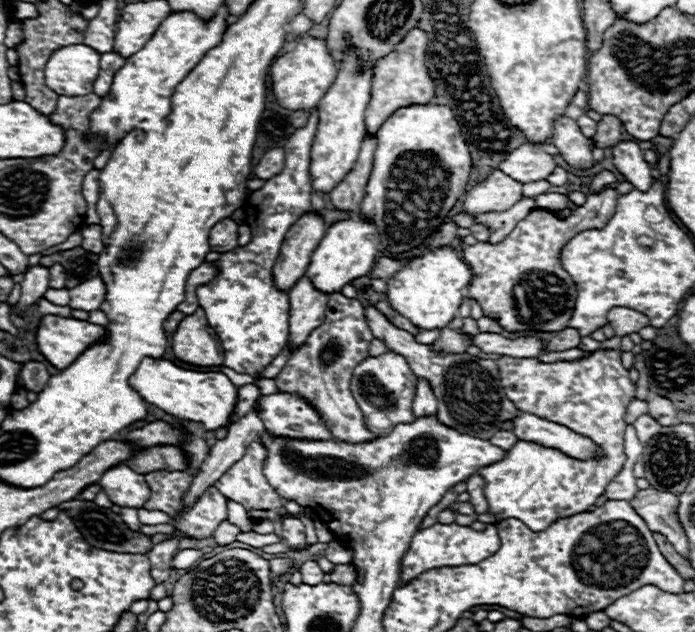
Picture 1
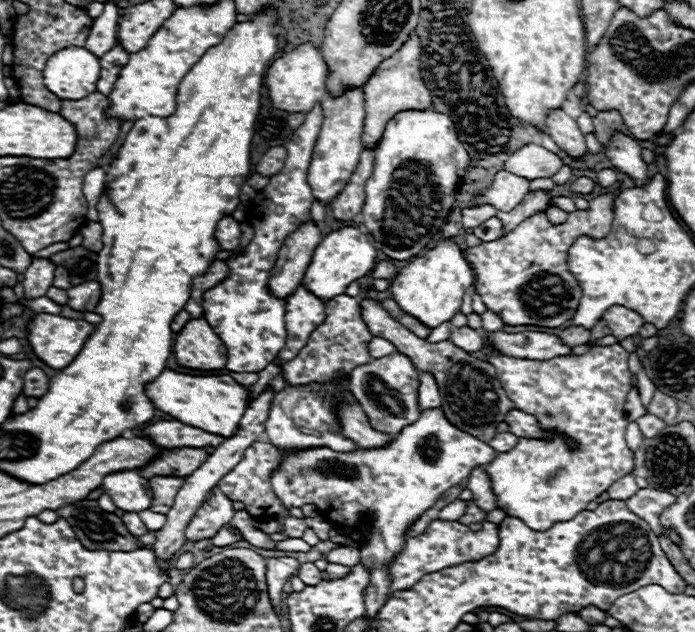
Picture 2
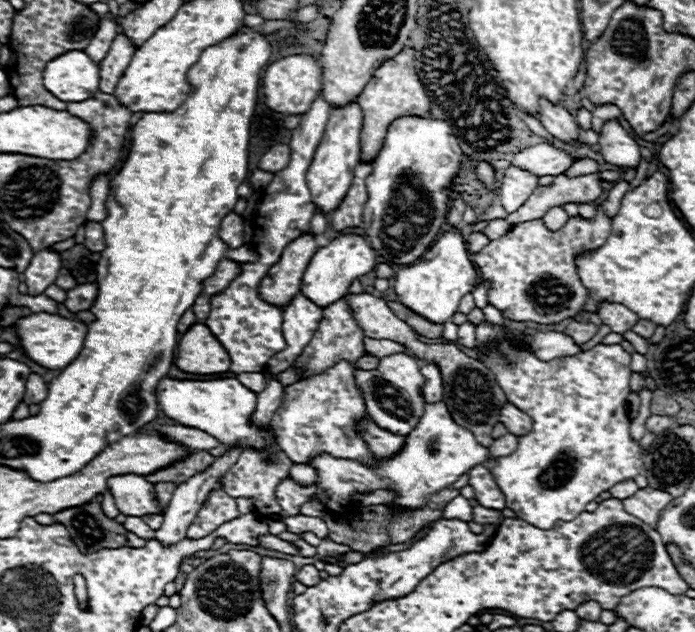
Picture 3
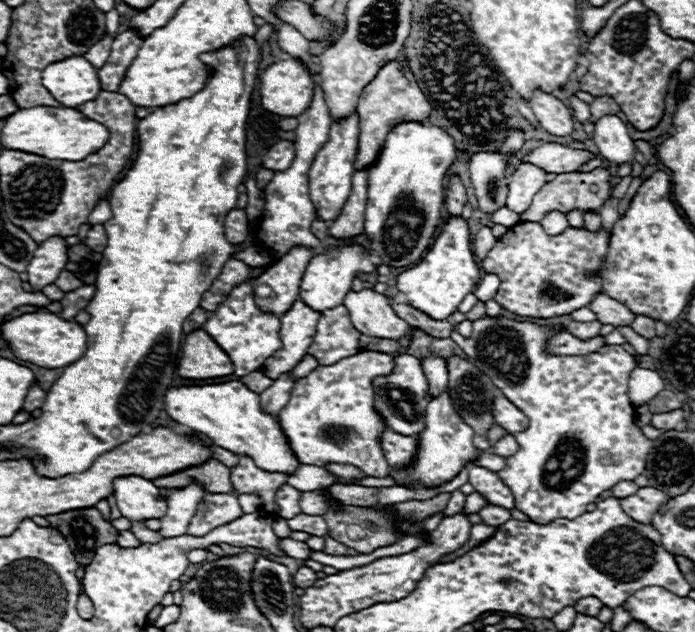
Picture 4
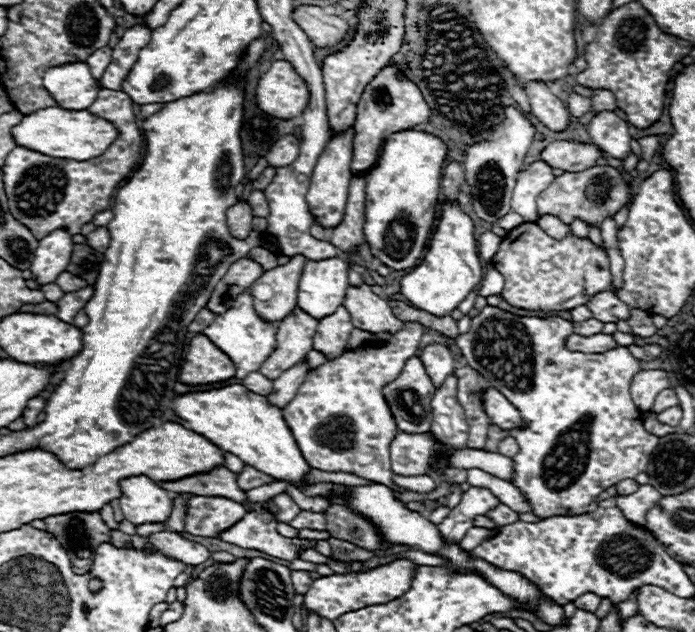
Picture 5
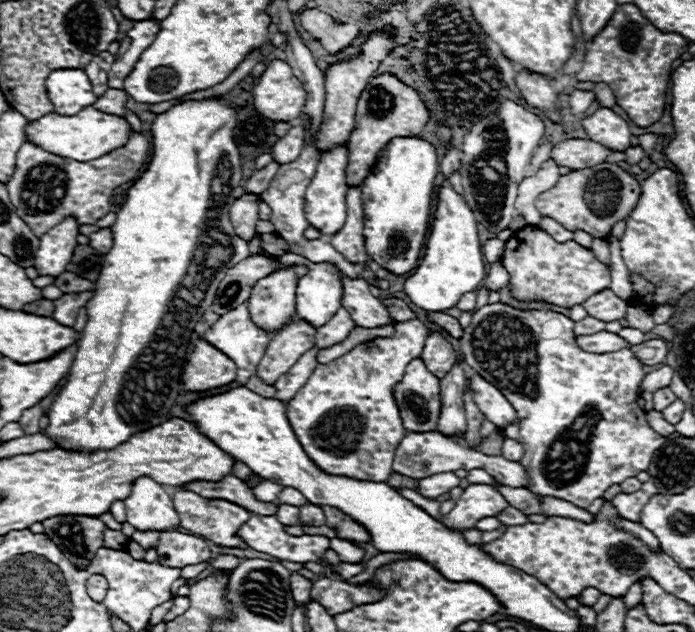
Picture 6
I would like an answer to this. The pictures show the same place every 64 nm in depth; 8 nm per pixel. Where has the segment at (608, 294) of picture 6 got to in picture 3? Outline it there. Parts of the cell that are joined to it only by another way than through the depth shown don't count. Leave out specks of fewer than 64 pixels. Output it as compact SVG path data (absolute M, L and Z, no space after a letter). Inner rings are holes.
M600 302L598 306L598 316L603 324L610 326L614 332L624 332L630 330L639 317L626 306L616 304L616 302Z

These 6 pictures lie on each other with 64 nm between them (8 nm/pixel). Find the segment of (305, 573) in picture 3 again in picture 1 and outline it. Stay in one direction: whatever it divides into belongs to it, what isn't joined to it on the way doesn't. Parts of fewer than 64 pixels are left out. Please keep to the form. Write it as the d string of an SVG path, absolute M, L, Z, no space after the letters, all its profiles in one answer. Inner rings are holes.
M308 560L308 562L301 564L299 571L301 573L302 580L304 580L304 584L320 584L320 582L322 582L324 572L322 572L322 570L320 570L320 566L318 566L316 562L312 562L312 560Z

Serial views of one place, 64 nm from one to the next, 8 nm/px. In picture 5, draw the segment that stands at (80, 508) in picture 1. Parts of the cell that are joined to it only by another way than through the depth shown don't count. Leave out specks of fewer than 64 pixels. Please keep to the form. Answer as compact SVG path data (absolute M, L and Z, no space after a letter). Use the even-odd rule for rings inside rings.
M58 514L44 518L46 532L52 534L68 552L68 558L78 574L84 574L84 556L108 542L110 528L104 524L100 514Z

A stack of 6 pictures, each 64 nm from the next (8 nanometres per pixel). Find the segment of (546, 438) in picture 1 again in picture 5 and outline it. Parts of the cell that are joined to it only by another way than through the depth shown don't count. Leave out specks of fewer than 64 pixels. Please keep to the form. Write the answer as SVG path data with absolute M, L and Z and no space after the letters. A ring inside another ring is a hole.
M486 388L482 392L482 406L484 406L484 412L488 414L490 422L500 426L502 430L510 430L510 428L522 426L520 412L498 390Z

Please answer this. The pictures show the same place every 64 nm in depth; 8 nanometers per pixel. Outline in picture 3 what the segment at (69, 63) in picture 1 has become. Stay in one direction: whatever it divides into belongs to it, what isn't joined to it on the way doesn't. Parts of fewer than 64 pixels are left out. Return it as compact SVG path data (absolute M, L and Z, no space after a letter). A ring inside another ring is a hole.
M82 50L62 54L44 68L44 86L62 102L84 102L100 88L100 66Z

